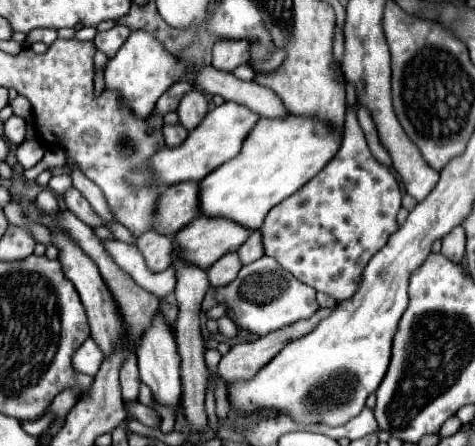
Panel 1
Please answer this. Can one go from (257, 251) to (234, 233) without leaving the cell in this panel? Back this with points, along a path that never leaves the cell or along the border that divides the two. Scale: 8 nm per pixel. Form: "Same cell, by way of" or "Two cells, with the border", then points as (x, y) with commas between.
Two cells, with the border (237, 252), (239, 247), (252, 235), (252, 230)

